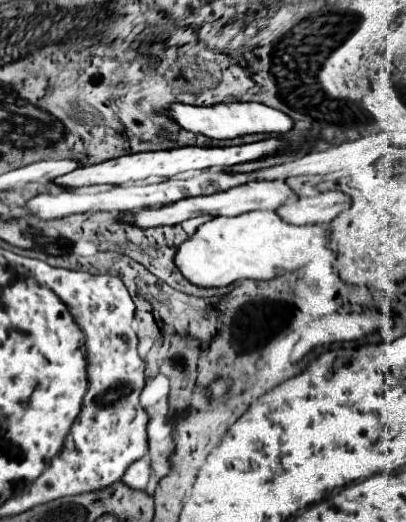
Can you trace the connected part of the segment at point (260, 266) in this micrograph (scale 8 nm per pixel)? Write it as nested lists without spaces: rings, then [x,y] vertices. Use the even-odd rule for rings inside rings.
[[[258,210],[258,212],[248,212],[248,214],[240,214],[234,218],[224,218],[218,216],[206,224],[202,224],[196,234],[192,238],[188,238],[186,242],[182,242],[182,246],[176,252],[176,266],[182,270],[182,274],[194,282],[196,286],[204,286],[204,288],[212,288],[212,286],[228,286],[236,280],[272,280],[278,276],[284,276],[286,272],[294,272],[302,266],[306,266],[312,256],[322,250],[328,248],[330,242],[330,232],[328,228],[320,226],[320,224],[308,224],[308,226],[294,226],[284,222],[276,212],[266,212],[266,210]],[[298,240],[304,240],[302,244],[302,256],[298,256]]]

